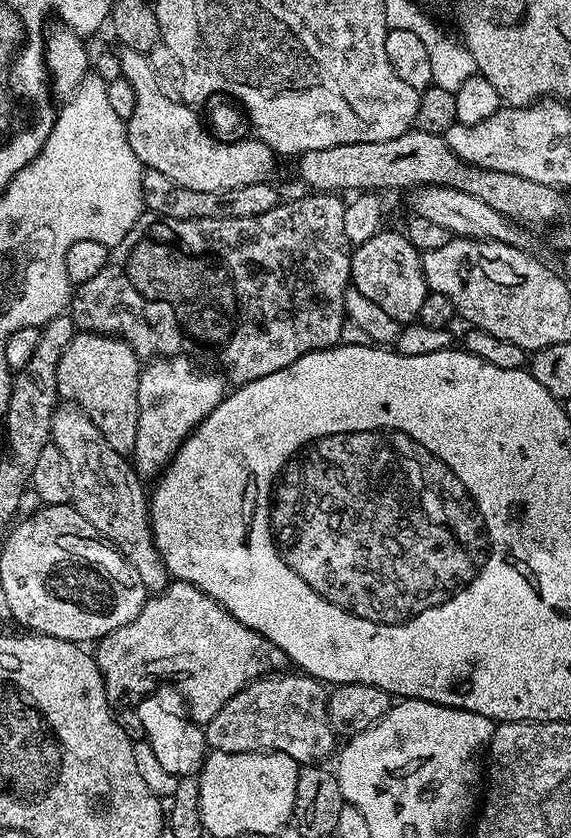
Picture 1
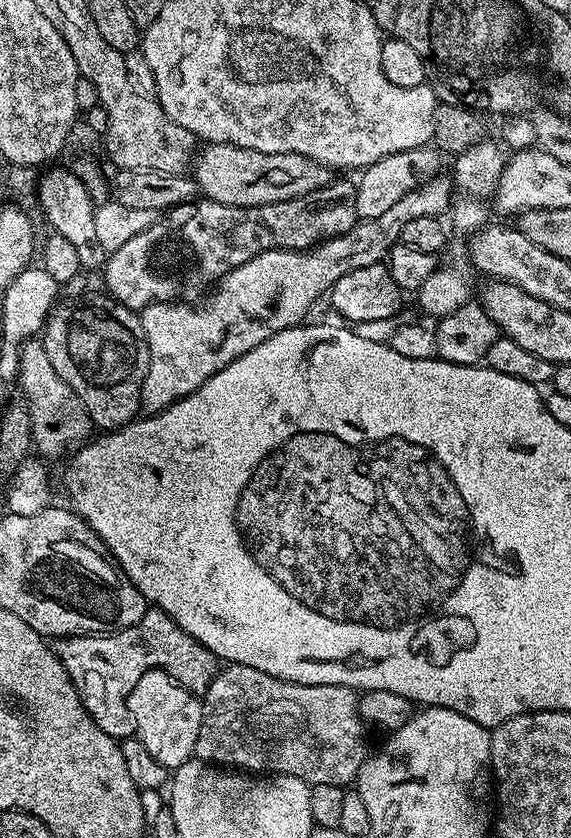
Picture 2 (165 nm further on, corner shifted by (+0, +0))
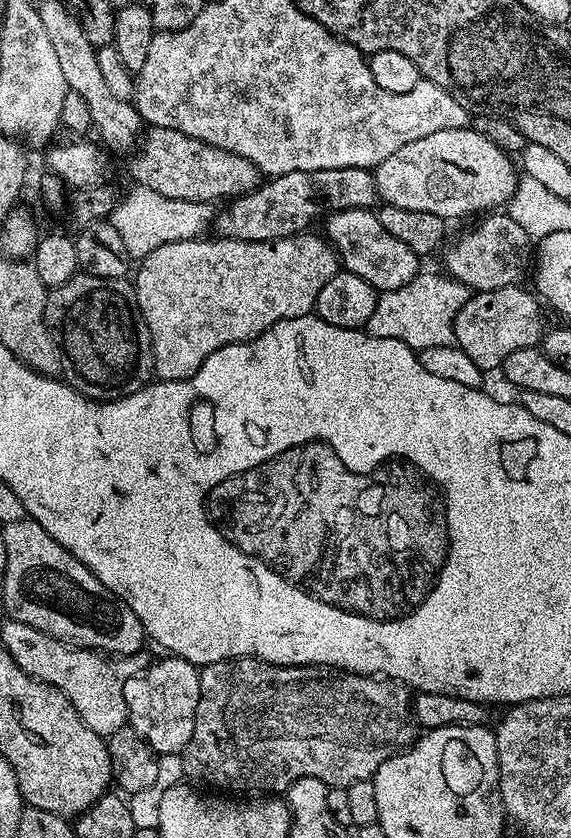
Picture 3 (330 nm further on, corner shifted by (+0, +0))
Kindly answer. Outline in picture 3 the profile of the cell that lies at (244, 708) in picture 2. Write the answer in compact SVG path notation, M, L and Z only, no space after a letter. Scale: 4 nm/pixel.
M242 656L235 660L223 660L203 665L200 668L200 697L194 718L194 734L182 753L184 775L197 785L209 784L212 787L209 789L223 790L228 794L280 794L300 778L318 778L318 782L328 785L329 788L349 788L354 782L371 780L378 766L382 766L382 762L389 760L401 749L416 743L418 725L416 717L412 715L412 697L413 693L408 685L395 680L382 676L364 676L361 672L346 672L318 664L282 666L265 660L257 660L254 656Z

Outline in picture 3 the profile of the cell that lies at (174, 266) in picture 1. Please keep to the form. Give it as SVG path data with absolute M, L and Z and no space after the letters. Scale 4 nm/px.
M335 168L334 170L298 170L273 176L259 188L237 196L229 208L215 213L215 235L229 240L281 240L303 233L316 219L329 212L351 208L375 209L378 204L375 175L367 168Z

